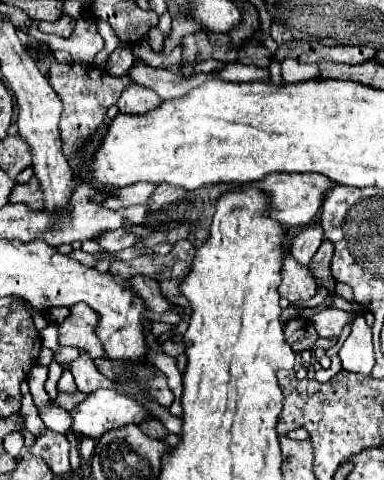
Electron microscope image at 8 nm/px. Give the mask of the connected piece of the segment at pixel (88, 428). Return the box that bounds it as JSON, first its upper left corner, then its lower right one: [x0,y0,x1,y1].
[71,390,153,438]

